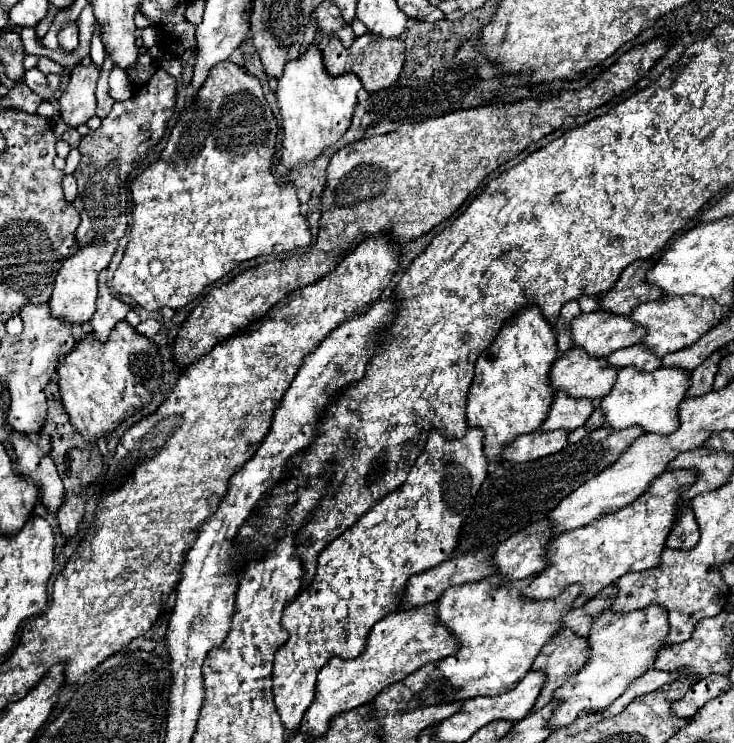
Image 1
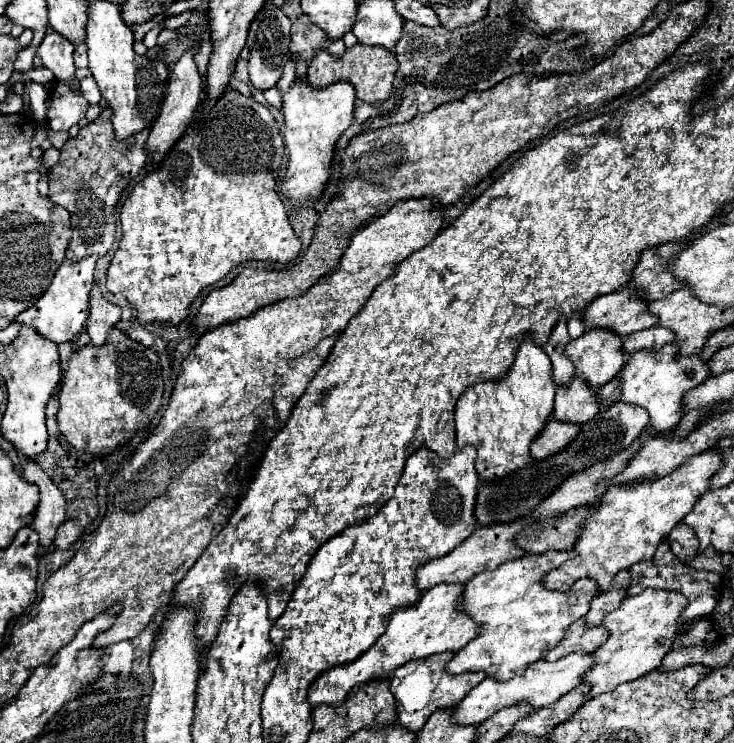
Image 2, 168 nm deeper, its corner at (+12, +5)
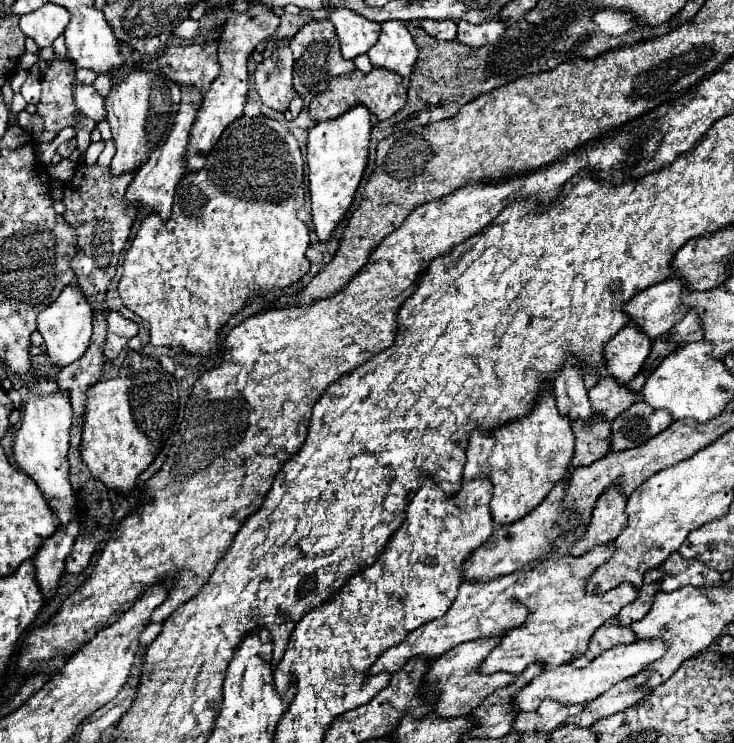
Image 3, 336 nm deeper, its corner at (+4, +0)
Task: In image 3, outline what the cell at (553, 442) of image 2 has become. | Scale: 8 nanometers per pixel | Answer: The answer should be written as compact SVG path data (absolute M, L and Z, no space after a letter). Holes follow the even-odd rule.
M600 417L600 421L582 423L572 421L572 429L576 433L576 449L572 457L572 467L592 465L596 459L608 453L608 437L610 437L610 423Z

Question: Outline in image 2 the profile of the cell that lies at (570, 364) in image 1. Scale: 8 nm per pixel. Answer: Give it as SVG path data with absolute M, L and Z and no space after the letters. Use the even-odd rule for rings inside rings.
M598 328L588 330L578 340L570 340L566 354L574 362L578 374L584 374L592 388L610 382L624 364L622 336L598 332Z

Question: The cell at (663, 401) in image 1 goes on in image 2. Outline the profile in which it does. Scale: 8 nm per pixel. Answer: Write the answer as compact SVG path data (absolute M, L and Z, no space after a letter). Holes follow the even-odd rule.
M666 344L656 352L634 352L618 376L622 378L620 400L646 408L650 414L650 428L664 432L674 428L682 420L680 408L684 406L684 392L702 384L712 376L712 372L708 368L708 362L704 362L700 356L680 356L680 352L672 348L672 344Z

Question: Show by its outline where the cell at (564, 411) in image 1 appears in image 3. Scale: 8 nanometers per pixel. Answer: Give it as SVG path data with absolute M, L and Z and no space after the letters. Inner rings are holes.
M602 377L590 391L588 391L588 399L594 407L594 413L602 415L604 419L612 421L614 417L618 417L624 409L628 409L628 405L634 403L636 393L632 393L630 389L622 387L620 383L616 383L616 379L612 377Z

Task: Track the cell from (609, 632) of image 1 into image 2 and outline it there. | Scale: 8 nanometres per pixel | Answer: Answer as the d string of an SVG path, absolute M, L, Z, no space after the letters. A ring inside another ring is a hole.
M644 590L642 594L628 596L618 610L606 614L602 626L610 630L610 638L594 652L596 664L584 676L584 682L592 684L588 696L594 698L598 694L612 692L618 684L632 682L644 676L646 672L660 668L662 658L672 650L676 636L684 632L680 616L686 606L688 600L680 592Z

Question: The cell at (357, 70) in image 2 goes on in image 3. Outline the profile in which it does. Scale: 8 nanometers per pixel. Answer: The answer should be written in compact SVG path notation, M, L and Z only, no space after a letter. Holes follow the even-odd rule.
M374 67L370 73L362 73L362 71L354 69L348 75L332 77L326 85L326 91L314 95L314 99L310 103L310 117L312 117L312 121L326 121L326 119L338 117L340 113L348 111L356 103L366 105L370 109L370 113L376 115L378 121L384 121L384 119L392 117L394 113L398 113L406 103L404 79L398 73L388 71L384 67Z

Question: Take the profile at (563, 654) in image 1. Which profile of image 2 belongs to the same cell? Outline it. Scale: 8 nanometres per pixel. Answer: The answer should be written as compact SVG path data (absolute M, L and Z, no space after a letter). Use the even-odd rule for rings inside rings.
M580 618L578 622L574 622L568 630L566 630L566 638L552 648L546 658L564 658L572 652L594 652L602 640L608 638L608 630L604 626L596 626L596 628L588 628L584 624L584 618Z

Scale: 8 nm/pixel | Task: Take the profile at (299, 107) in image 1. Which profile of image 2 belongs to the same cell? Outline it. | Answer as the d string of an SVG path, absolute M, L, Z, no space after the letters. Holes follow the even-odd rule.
M296 80L290 90L284 92L282 114L286 118L284 142L288 152L288 170L280 182L280 190L284 196L292 198L296 210L314 206L330 182L334 148L338 138L352 124L354 100L354 88L348 82L336 82L328 88L316 90L306 84L306 80Z

